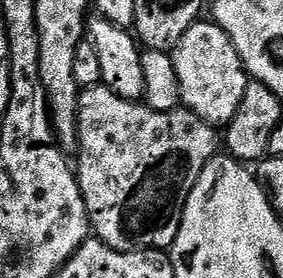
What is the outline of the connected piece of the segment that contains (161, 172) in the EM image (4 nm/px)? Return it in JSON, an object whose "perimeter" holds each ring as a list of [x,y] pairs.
{"perimeter":[[[103,84],[93,85],[81,90],[78,94],[78,152],[76,154],[78,165],[76,161],[76,176],[84,199],[84,207],[90,216],[90,228],[93,236],[121,253],[135,253],[145,249],[169,250],[180,231],[180,223],[182,222],[188,195],[192,191],[192,187],[196,187],[206,164],[214,160],[219,149],[219,130],[215,126],[201,121],[191,109],[179,107],[172,111],[152,111],[145,103],[120,99],[120,95],[116,95],[107,85]]]}

